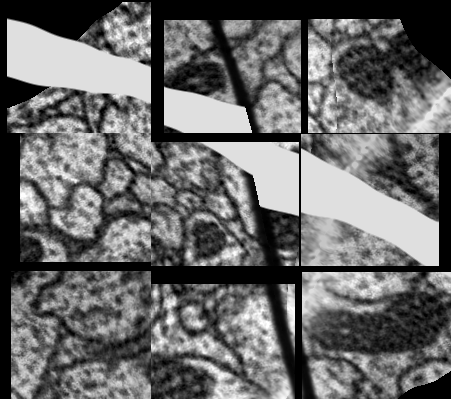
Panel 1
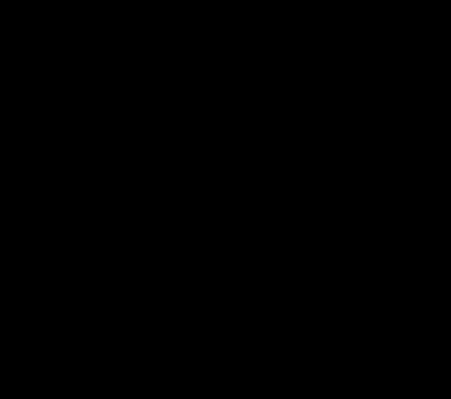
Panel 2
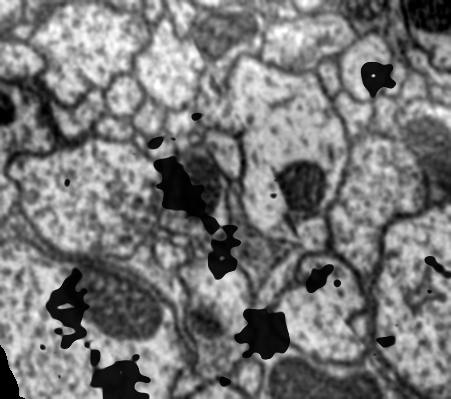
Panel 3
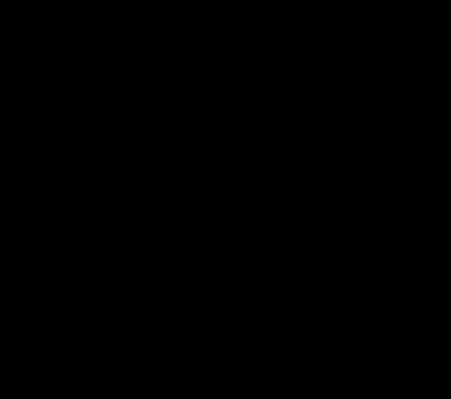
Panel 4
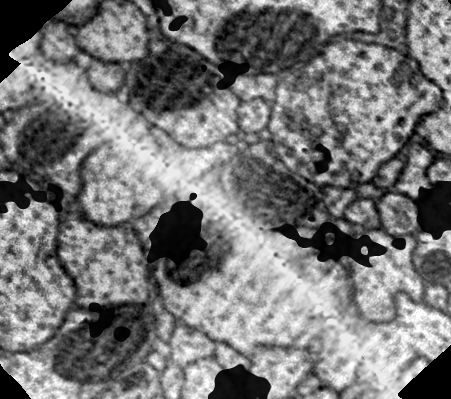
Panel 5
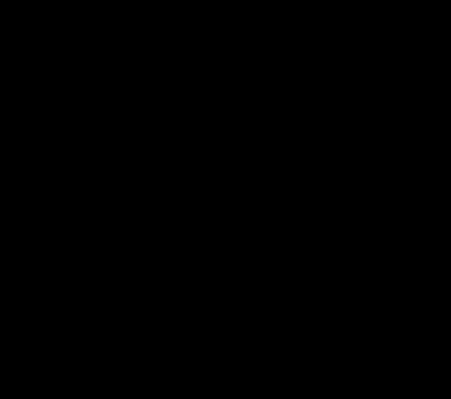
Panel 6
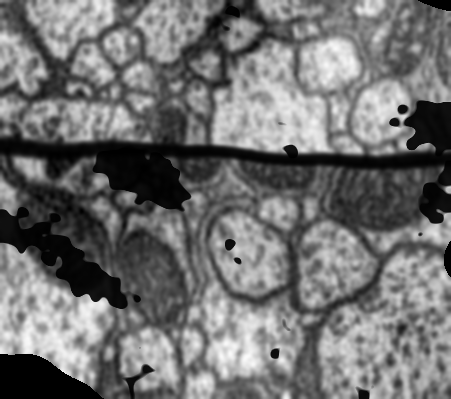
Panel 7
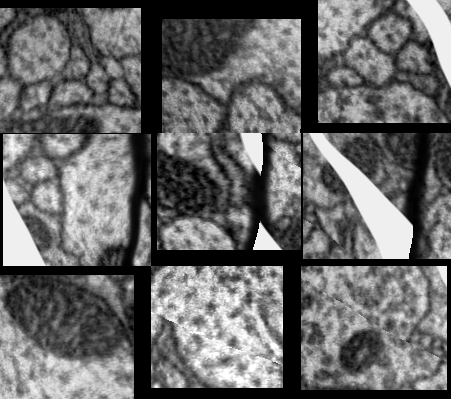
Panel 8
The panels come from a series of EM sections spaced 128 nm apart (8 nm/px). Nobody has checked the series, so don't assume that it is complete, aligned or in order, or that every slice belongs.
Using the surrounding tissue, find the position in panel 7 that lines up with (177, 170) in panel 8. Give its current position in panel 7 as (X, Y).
(153, 256)

